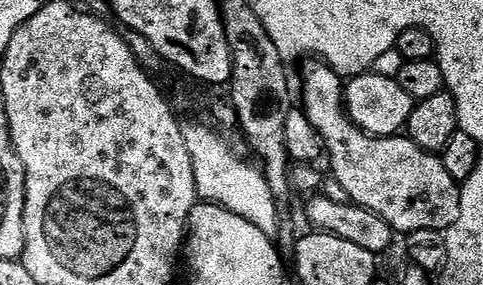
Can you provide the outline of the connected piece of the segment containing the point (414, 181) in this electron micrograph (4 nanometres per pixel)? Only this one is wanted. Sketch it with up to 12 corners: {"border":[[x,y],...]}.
{"border":[[312,63],[304,114],[351,204],[397,234],[447,231],[461,186],[407,135],[371,137]]}

